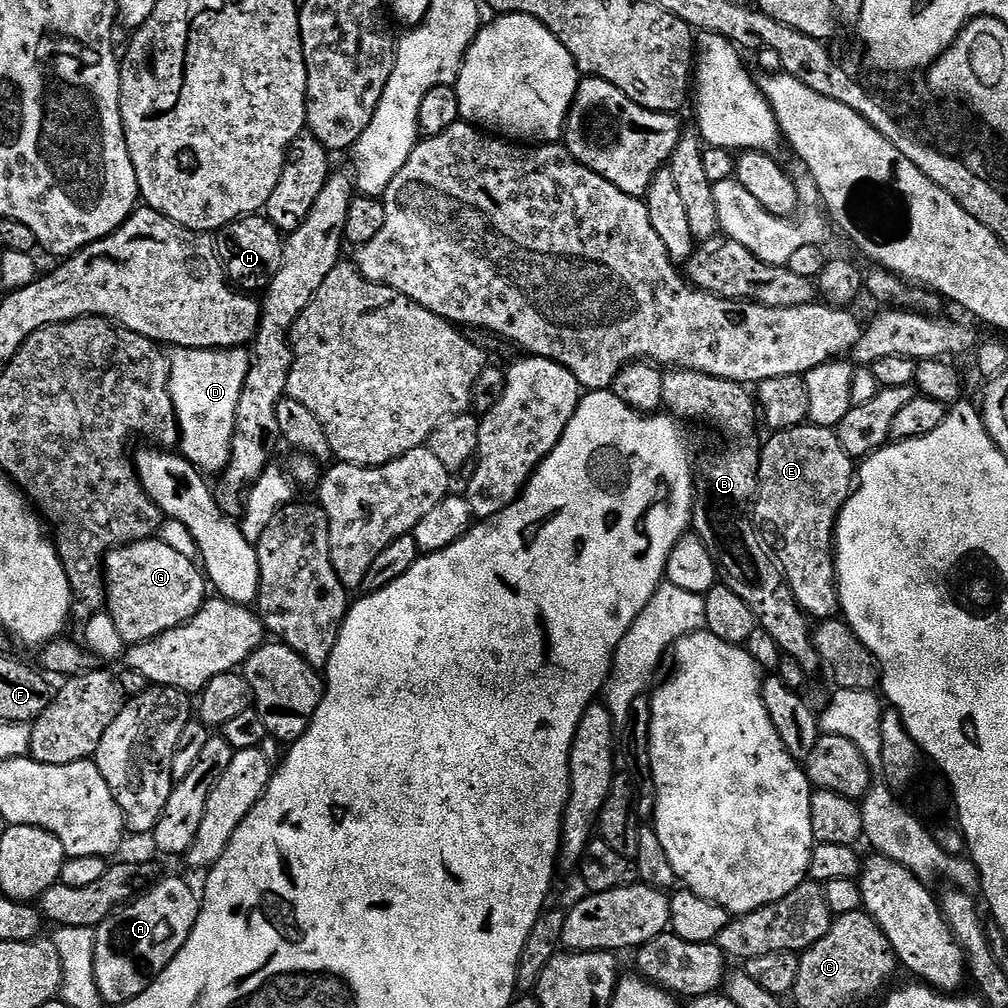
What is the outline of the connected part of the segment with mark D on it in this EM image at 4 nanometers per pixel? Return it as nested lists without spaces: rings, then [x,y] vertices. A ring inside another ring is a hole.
[[[177,348],[170,356],[170,398],[180,428],[179,451],[197,470],[223,473],[228,466],[242,382],[252,361],[249,349]]]

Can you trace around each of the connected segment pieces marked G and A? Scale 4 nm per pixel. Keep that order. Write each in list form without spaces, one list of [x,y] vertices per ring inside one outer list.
[[[161,538],[113,548],[104,557],[106,615],[114,620],[118,634],[128,646],[156,640],[194,618],[205,604],[204,588],[206,576],[197,561],[178,554]]]
[[[176,876],[160,880],[150,888],[117,908],[94,930],[94,978],[105,1005],[122,1006],[138,998],[138,994],[145,992],[162,970],[166,970],[194,930],[202,903],[197,889],[195,892],[186,881]]]

